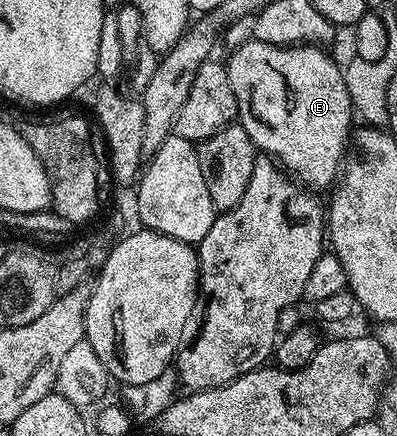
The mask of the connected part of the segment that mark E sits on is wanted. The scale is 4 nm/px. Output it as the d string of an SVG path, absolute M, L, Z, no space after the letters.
M252 40L230 51L231 59L225 62L233 96L237 96L238 125L249 132L256 151L275 159L296 182L315 192L323 192L338 179L353 133L349 88L345 88L340 63L335 63L327 53L318 46L274 46Z

